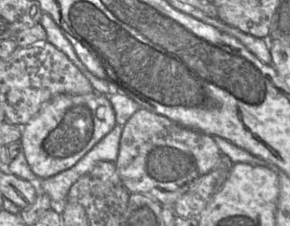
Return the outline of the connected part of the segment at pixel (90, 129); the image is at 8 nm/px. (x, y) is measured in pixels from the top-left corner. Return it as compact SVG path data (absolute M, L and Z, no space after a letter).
M100 93L60 94L44 103L24 126L20 143L29 167L38 179L54 176L74 166L115 126L116 117L109 99Z

